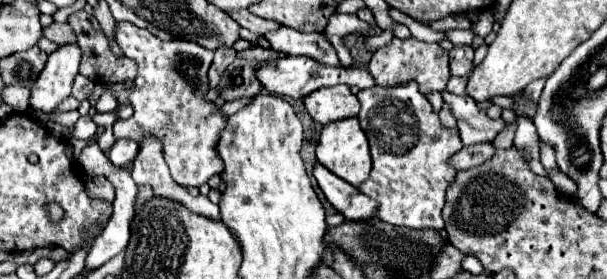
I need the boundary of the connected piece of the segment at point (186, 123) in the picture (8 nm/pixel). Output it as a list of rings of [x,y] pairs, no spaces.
[[[116,22],[114,34],[124,56],[136,60],[138,76],[130,90],[124,84],[96,84],[88,98],[90,106],[94,106],[106,90],[114,94],[118,104],[132,106],[134,114],[128,120],[119,119],[114,123],[115,138],[130,138],[142,144],[142,136],[158,136],[172,178],[184,188],[200,188],[224,168],[216,154],[216,142],[226,124],[226,116],[214,108],[212,102],[204,100],[214,52],[188,40],[164,42],[130,22]]]

